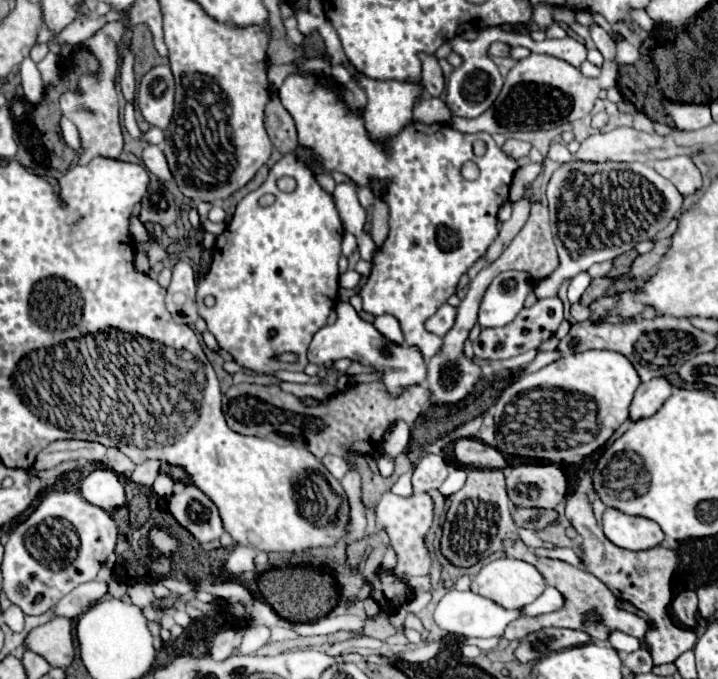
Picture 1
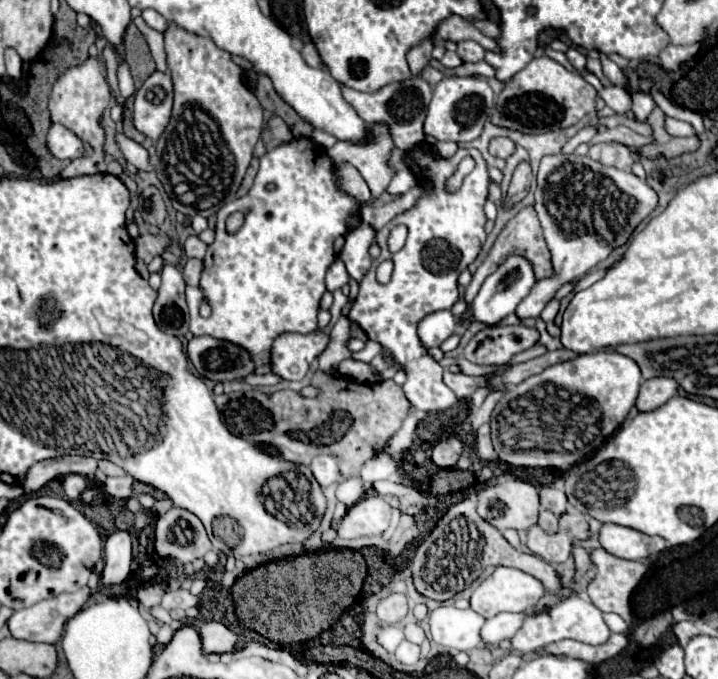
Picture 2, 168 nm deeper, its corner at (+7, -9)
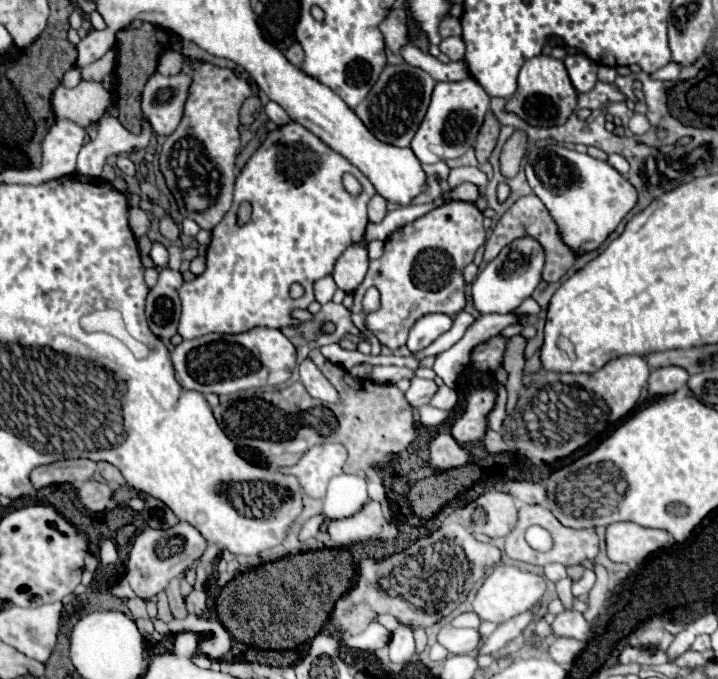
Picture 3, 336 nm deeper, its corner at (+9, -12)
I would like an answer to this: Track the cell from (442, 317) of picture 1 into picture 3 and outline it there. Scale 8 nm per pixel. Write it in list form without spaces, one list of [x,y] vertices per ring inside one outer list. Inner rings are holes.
[[[427,314],[415,322],[415,326],[409,332],[407,348],[411,352],[419,352],[433,344],[441,334],[445,334],[451,328],[453,320],[447,314]]]

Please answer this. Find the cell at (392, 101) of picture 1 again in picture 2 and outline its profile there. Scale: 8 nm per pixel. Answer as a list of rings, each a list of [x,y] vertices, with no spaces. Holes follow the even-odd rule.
[[[371,125],[371,133],[373,141],[369,141],[369,145],[349,145],[339,141],[327,151],[327,155],[335,165],[351,163],[369,185],[371,191],[369,203],[375,203],[395,175],[393,169],[385,165],[385,157],[389,157],[389,149],[393,149],[395,145],[385,125]]]

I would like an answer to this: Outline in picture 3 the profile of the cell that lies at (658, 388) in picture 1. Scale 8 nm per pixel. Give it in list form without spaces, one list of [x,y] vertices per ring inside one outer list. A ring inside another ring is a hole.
[[[667,366],[667,368],[657,368],[651,372],[649,382],[647,382],[647,392],[649,396],[667,396],[675,394],[687,384],[689,374],[683,368],[677,366]]]

